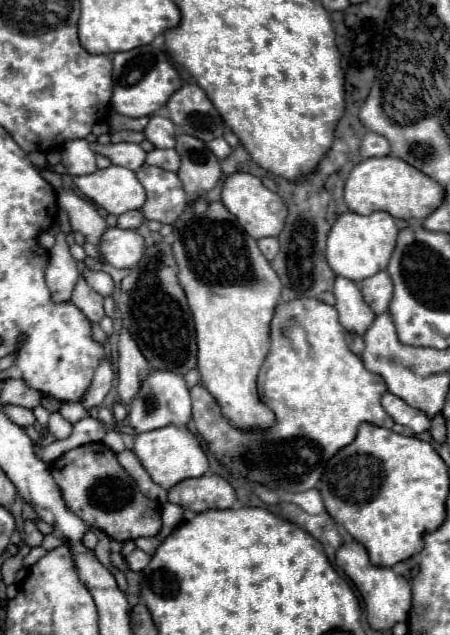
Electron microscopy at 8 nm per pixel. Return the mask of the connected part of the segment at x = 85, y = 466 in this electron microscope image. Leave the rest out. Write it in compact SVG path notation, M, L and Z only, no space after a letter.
M87 443L71 449L53 461L49 469L61 489L63 501L75 515L83 519L85 525L97 527L121 543L137 537L153 537L159 533L161 505L157 501L151 501L149 521L149 499L143 497L131 475L119 465L117 455L103 443Z

